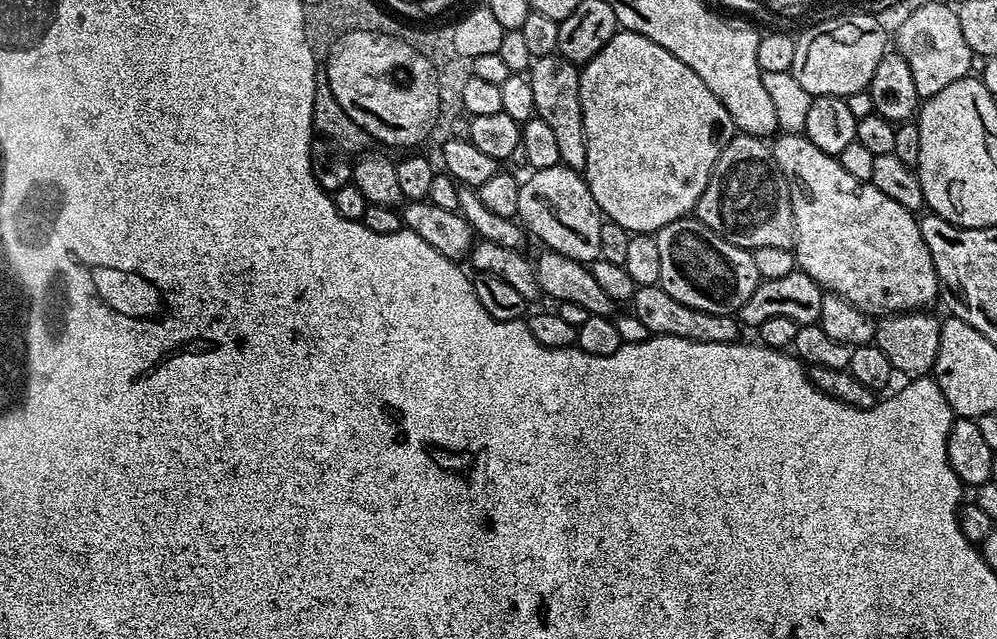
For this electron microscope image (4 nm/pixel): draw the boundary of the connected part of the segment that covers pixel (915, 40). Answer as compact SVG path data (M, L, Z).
M920 4L900 24L896 36L894 32L894 48L906 58L906 66L910 66L910 74L914 78L914 86L922 98L938 94L938 90L946 90L950 82L958 82L973 71L974 55L966 44L959 25L959 14L955 7L948 4Z

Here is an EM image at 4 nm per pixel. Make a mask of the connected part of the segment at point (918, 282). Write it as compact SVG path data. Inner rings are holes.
M785 132L771 141L772 156L788 179L792 213L796 227L794 251L799 271L805 272L825 293L841 296L867 316L883 318L931 309L936 295L941 295L940 279L926 242L922 238L920 220L894 198L886 198L867 180L859 180L842 170L837 157L814 146L807 136Z

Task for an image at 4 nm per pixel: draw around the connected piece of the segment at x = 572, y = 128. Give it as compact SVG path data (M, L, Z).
M557 51L535 57L526 75L534 93L536 115L542 118L542 122L546 122L546 126L550 126L550 130L554 130L560 163L566 168L583 170L586 166L586 134L580 101L580 68Z

